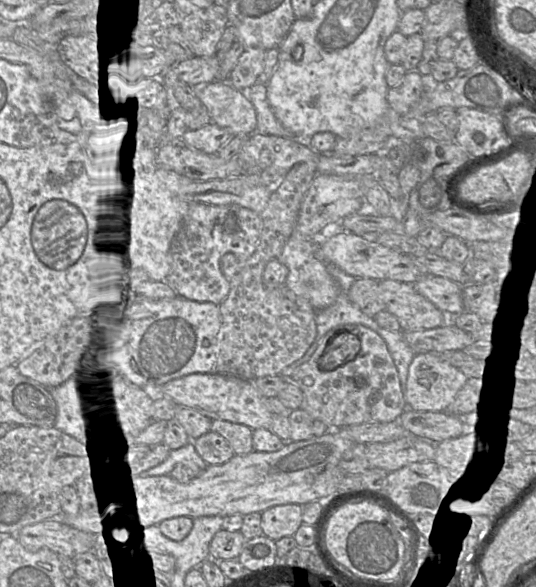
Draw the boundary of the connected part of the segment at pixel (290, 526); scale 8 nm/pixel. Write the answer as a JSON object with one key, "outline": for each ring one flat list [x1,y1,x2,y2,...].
{"outline":[[287,504,261,513,262,534,274,541,293,536,302,524,303,505]]}

